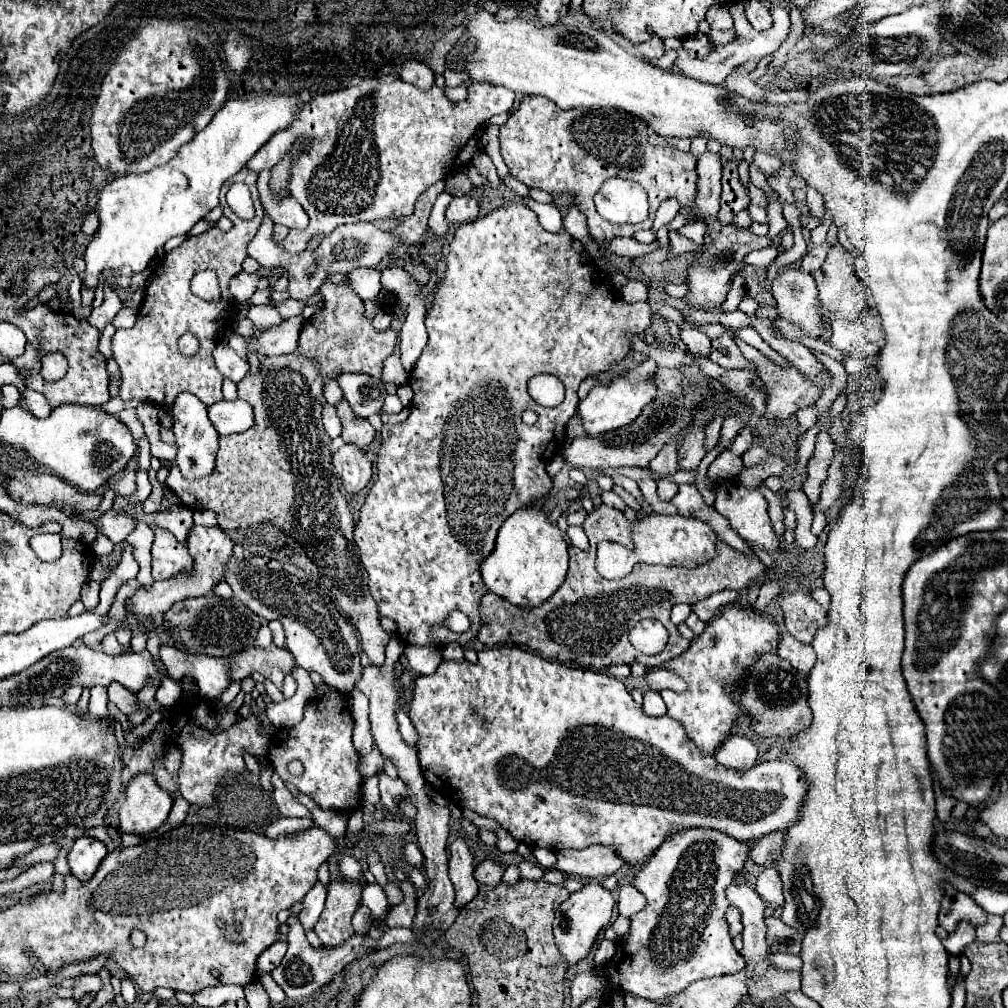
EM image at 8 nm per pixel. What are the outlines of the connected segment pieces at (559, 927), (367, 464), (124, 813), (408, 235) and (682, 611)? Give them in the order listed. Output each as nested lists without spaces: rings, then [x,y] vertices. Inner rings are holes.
[[[584,882],[584,886],[578,892],[570,894],[570,898],[560,904],[560,908],[556,910],[556,920],[554,920],[554,938],[556,938],[556,946],[560,948],[560,952],[564,954],[566,962],[568,962],[568,966],[572,966],[588,956],[590,946],[594,944],[598,932],[610,922],[612,910],[614,910],[612,894],[598,882]]]
[[[352,444],[342,446],[338,452],[334,452],[332,464],[334,464],[338,476],[342,478],[344,488],[350,494],[360,492],[370,482],[372,462],[362,448],[356,448]]]
[[[136,774],[120,806],[120,830],[126,834],[148,834],[160,828],[172,808],[172,798],[158,788],[152,774]]]
[[[444,182],[430,186],[418,200],[416,200],[416,210],[410,218],[404,218],[392,232],[398,234],[400,238],[408,240],[410,244],[416,244],[420,240],[420,236],[426,232],[426,220],[430,216],[432,204],[436,200],[436,196],[444,190]]]
[[[678,604],[678,606],[674,606],[672,608],[672,622],[678,626],[678,624],[682,624],[688,616],[690,616],[690,612],[692,612],[692,608],[688,606],[688,604]]]

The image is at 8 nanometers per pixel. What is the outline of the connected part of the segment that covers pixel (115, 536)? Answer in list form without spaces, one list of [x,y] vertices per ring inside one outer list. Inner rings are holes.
[[[112,508],[112,510],[104,512],[98,520],[94,520],[94,526],[96,526],[98,536],[104,534],[104,536],[108,536],[114,544],[118,544],[118,542],[124,542],[124,538],[134,530],[134,520],[132,520],[128,514],[116,512],[116,510]]]

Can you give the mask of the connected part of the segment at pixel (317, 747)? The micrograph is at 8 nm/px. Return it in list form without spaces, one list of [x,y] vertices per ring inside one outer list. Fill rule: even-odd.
[[[332,692],[330,698],[312,700],[306,710],[304,718],[294,728],[284,728],[272,740],[270,760],[272,764],[288,764],[290,760],[300,760],[304,764],[302,776],[286,774],[284,780],[292,780],[292,784],[306,796],[310,796],[322,810],[340,810],[340,812],[354,812],[360,808],[362,800],[362,776],[358,770],[360,758],[352,746],[352,712],[346,698],[338,692]]]

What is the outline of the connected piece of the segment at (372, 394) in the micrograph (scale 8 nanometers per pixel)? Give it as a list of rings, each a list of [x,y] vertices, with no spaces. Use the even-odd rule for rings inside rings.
[[[344,372],[336,376],[336,382],[358,418],[368,418],[382,410],[382,402],[386,396],[382,380],[368,374]]]

